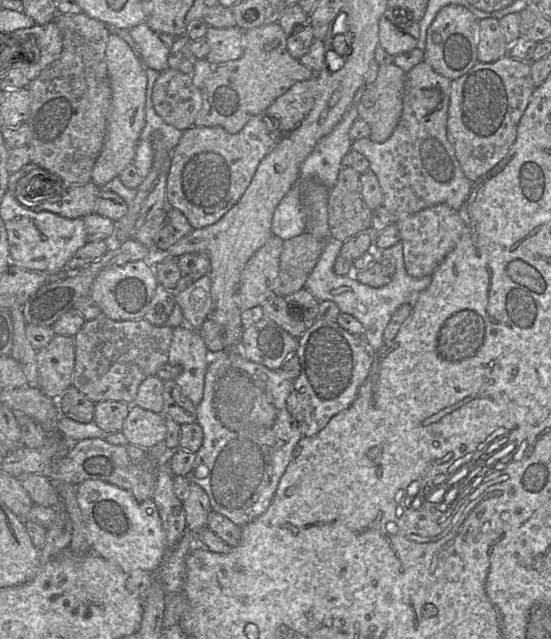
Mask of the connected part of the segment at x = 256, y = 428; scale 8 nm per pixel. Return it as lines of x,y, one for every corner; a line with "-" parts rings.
240,348
211,352
210,355
204,395
197,406
196,422
203,429
203,443
196,452
193,468
187,476
191,483
199,485
207,493
213,511
241,527
268,509
293,450
303,437
286,407
294,380
282,368
271,370
247,360

